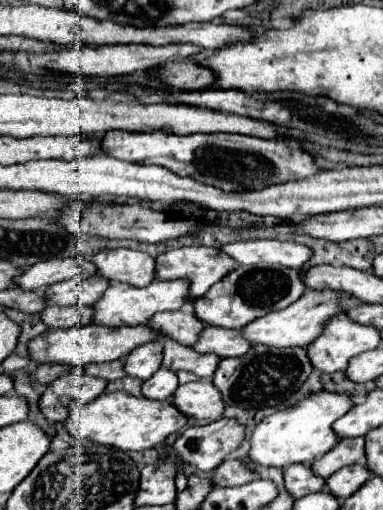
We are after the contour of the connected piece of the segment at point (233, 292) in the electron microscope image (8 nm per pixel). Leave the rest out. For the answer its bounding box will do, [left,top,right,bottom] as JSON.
[194,265,306,329]

